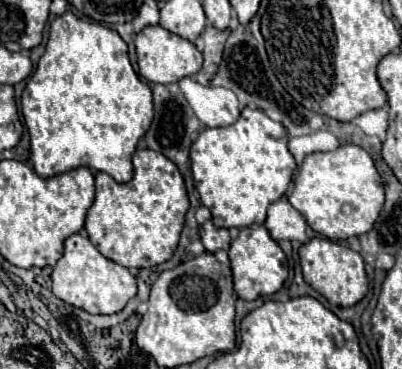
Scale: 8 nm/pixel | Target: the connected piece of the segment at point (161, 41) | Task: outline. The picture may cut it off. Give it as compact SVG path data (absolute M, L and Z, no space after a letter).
M147 26L145 30L141 30L135 38L135 46L137 46L139 76L149 82L161 82L161 84L179 82L185 76L197 74L203 66L203 56L195 48L193 42L189 42L177 34L171 34L169 30L161 28L161 26Z

